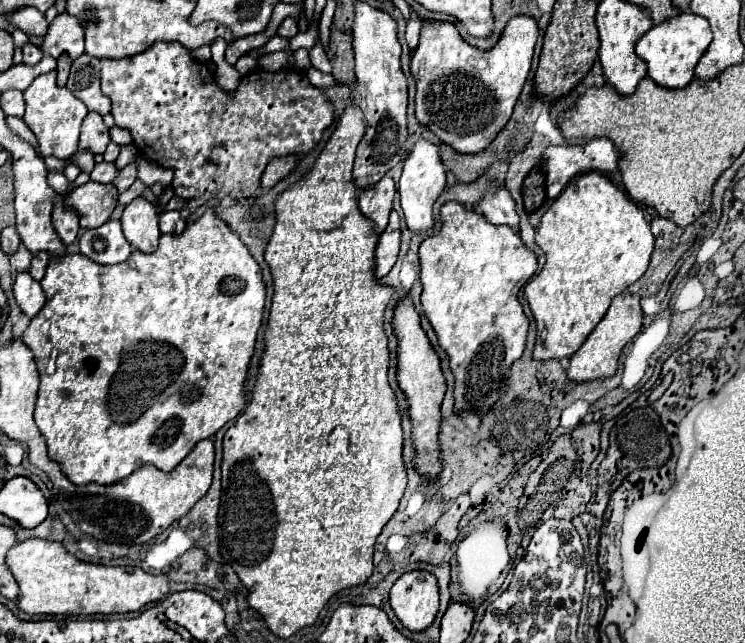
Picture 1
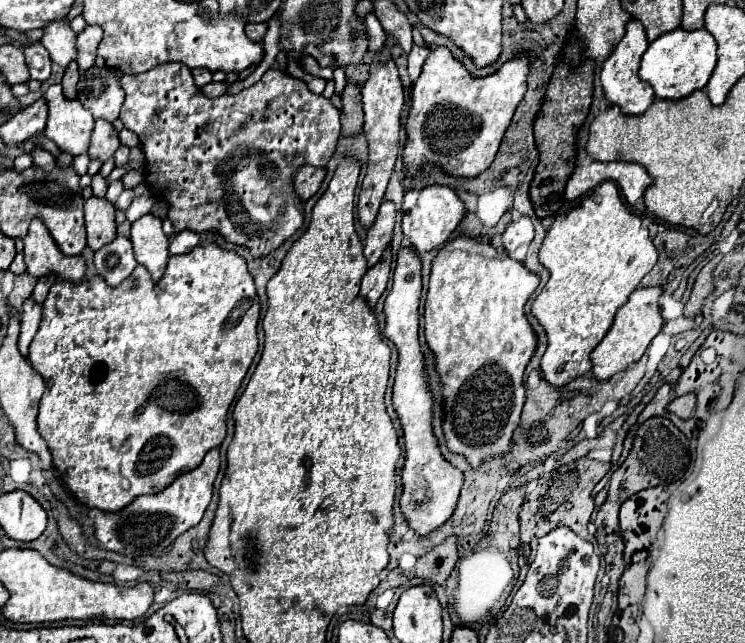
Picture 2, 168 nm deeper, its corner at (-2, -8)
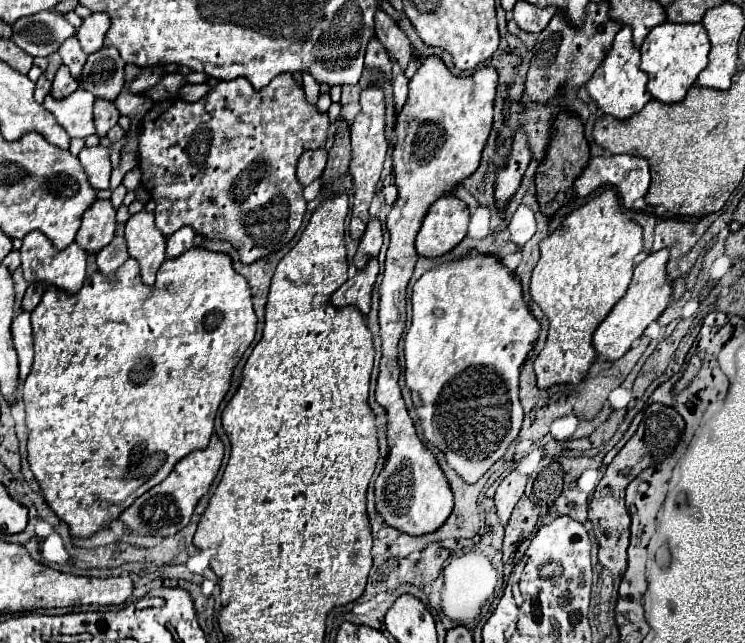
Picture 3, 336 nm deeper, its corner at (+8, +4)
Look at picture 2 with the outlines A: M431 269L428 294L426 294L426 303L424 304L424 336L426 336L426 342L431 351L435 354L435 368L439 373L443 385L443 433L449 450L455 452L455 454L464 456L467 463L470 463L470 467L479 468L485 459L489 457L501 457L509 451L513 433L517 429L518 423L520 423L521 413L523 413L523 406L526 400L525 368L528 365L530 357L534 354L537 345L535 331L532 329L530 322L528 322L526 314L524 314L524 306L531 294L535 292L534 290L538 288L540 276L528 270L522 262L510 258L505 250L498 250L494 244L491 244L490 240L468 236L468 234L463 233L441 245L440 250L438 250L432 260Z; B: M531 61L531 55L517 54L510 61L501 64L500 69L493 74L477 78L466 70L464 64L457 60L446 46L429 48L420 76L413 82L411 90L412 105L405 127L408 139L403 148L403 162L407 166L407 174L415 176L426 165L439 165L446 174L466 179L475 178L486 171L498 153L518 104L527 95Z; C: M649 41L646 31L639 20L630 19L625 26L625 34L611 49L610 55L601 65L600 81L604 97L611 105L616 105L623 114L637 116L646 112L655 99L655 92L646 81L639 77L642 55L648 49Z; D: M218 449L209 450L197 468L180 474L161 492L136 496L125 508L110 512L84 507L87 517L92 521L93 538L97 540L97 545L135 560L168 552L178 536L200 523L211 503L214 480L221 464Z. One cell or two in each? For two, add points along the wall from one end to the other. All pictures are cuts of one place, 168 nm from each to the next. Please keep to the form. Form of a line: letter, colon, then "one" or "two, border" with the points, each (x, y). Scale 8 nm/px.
A: one
B: one
C: one
D: one

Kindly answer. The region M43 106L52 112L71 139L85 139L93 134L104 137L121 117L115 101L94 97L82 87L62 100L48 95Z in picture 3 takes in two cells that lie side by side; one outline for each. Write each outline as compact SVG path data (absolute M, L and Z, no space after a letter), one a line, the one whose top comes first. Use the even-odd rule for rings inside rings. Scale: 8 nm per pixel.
M78 87L78 91L62 100L55 100L55 97L48 95L43 100L46 107L60 124L71 139L85 139L95 134L93 105L95 97Z
M95 97L93 105L94 125L96 128L95 134L99 137L104 137L110 128L118 123L121 117L115 101L105 100L105 98Z

